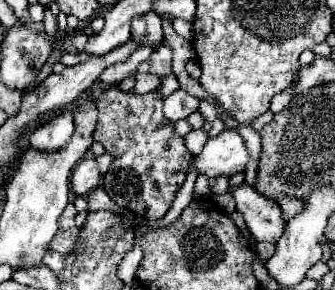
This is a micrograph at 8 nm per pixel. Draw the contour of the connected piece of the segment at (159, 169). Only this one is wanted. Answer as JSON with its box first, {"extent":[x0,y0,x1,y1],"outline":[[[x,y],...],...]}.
{"extent":[94,88,192,220],"outline":[[[108,88],[98,98],[96,106],[98,106],[100,116],[98,116],[98,124],[94,130],[94,140],[100,140],[104,148],[114,154],[114,162],[110,170],[104,174],[104,184],[102,184],[104,190],[110,194],[110,198],[118,206],[130,208],[132,212],[138,212],[146,220],[162,218],[172,206],[172,200],[186,178],[186,168],[192,158],[192,154],[184,146],[184,140],[174,134],[174,124],[164,118],[162,98],[156,96],[154,92],[136,96],[132,92],[120,92],[116,88]]]}

